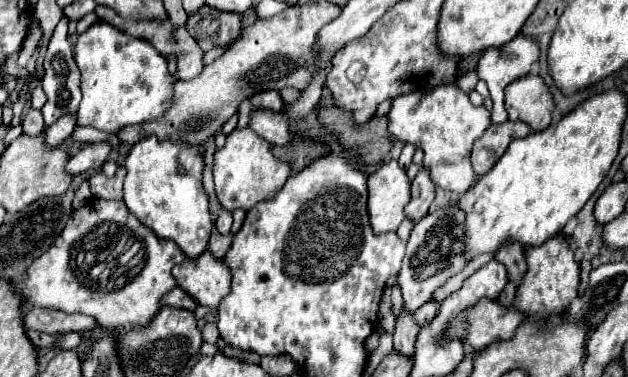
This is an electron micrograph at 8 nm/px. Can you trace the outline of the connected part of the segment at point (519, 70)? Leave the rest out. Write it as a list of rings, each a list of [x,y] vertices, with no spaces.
[[[517,34],[511,42],[507,42],[507,46],[501,46],[501,48],[491,48],[491,50],[485,50],[481,60],[479,60],[479,66],[477,66],[477,76],[481,80],[487,82],[489,86],[489,94],[491,94],[491,100],[493,100],[493,110],[491,110],[491,122],[493,124],[501,124],[507,120],[507,112],[503,108],[503,102],[505,102],[505,88],[519,80],[521,76],[527,76],[533,68],[533,64],[537,62],[539,58],[539,46],[535,46],[535,42],[531,42],[531,38],[523,38],[523,34]]]

